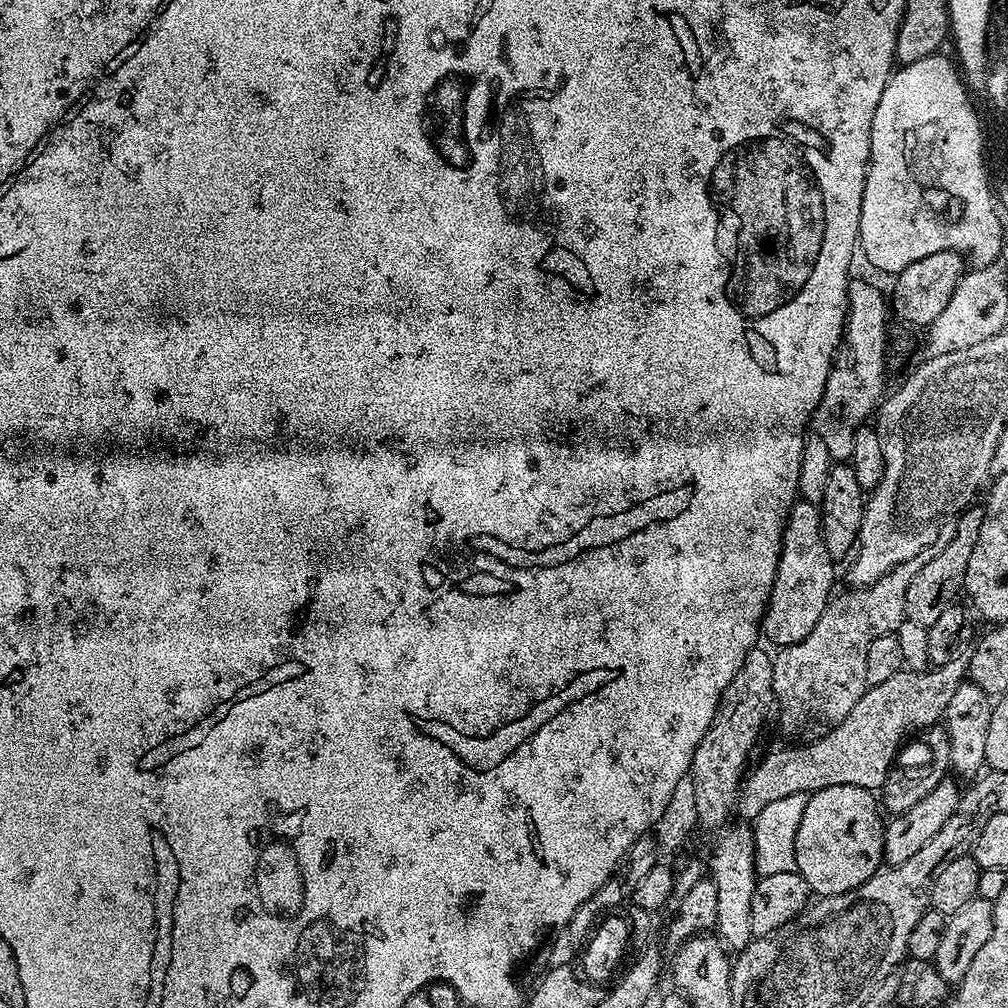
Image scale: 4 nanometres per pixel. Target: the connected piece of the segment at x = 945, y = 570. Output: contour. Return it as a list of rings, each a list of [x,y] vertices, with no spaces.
[[[969,506],[959,513],[956,520],[956,528],[951,529],[952,537],[947,546],[938,550],[914,579],[910,581],[910,587],[906,589],[905,617],[920,623],[922,627],[929,629],[934,622],[938,622],[942,610],[946,610],[961,595],[964,579],[966,578],[966,566],[970,562],[970,554],[974,554],[974,542],[978,542],[978,530],[982,530],[982,518],[984,509],[980,506]]]

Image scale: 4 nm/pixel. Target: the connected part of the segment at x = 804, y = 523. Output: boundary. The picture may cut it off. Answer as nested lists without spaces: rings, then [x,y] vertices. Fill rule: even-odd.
[[[797,499],[784,524],[780,561],[774,574],[774,586],[768,606],[764,610],[763,639],[768,639],[775,646],[802,642],[802,638],[806,638],[806,634],[814,630],[814,622],[822,618],[834,595],[832,583],[836,580],[835,567],[837,565],[830,550],[826,550],[824,524],[820,520],[819,507],[808,500]]]

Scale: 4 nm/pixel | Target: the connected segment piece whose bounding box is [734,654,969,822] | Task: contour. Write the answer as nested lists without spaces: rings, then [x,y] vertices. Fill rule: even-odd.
[[[957,654],[953,656],[951,660],[946,661],[945,664],[935,665],[931,670],[901,670],[898,674],[894,674],[894,678],[886,678],[886,682],[878,682],[867,688],[862,694],[862,698],[858,698],[858,703],[850,709],[850,714],[846,714],[846,718],[842,718],[842,722],[838,722],[838,726],[834,726],[830,729],[825,736],[819,736],[819,738],[811,742],[800,742],[795,746],[788,746],[792,748],[780,748],[777,752],[766,753],[765,756],[761,758],[760,765],[758,765],[757,768],[755,765],[755,767],[751,769],[751,772],[744,778],[740,787],[740,794],[736,798],[735,815],[739,817],[741,821],[755,822],[758,818],[758,814],[762,814],[762,810],[766,806],[770,806],[770,802],[778,802],[778,798],[786,798],[789,794],[802,794],[803,792],[811,794],[818,790],[826,790],[826,786],[862,786],[863,788],[870,788],[873,790],[883,789],[888,773],[892,771],[894,765],[897,763],[897,757],[905,741],[913,734],[919,733],[916,732],[919,728],[921,728],[921,730],[927,730],[933,725],[939,725],[941,721],[943,721],[946,706],[950,706],[950,698],[954,698],[954,690],[958,690],[958,686],[965,683],[966,677],[968,676],[968,661],[969,657],[967,655]]]

